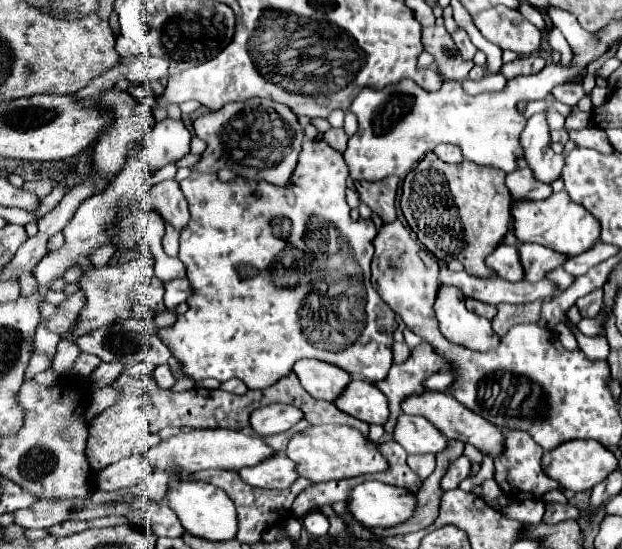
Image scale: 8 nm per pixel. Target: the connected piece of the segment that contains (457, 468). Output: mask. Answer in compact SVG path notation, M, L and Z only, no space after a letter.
M467 457L455 459L455 461L449 465L445 477L441 479L441 491L455 489L455 487L469 475L469 469L471 469L471 461L469 461Z

